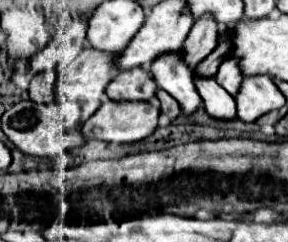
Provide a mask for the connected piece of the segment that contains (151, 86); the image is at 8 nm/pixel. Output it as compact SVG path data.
M141 66L121 70L107 86L107 96L113 100L153 100L155 94L157 84Z

